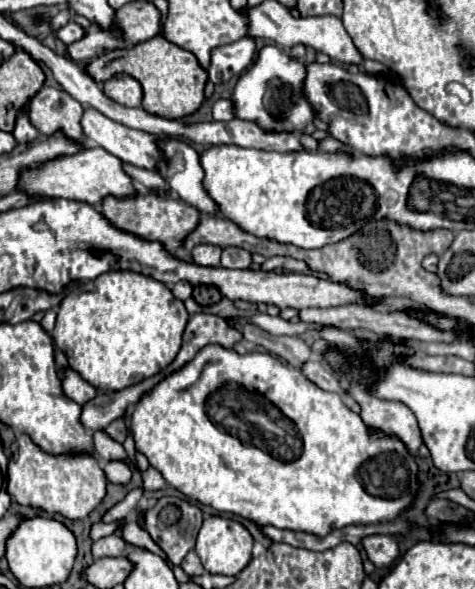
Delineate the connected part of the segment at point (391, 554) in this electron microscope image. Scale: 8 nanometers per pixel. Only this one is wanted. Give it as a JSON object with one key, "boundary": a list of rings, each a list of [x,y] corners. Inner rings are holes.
{"boundary":[[[367,535],[363,537],[361,545],[375,567],[391,567],[399,557],[397,541],[391,535]]]}

